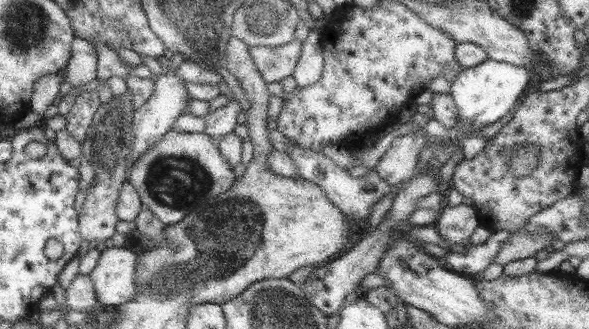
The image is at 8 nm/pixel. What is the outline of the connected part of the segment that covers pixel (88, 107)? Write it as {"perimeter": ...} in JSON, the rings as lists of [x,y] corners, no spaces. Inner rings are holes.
{"perimeter":[[[96,90],[84,91],[76,98],[76,105],[71,112],[66,114],[68,118],[67,130],[71,132],[79,142],[87,138],[89,127],[101,108],[99,94]]]}

